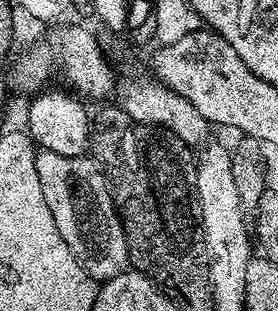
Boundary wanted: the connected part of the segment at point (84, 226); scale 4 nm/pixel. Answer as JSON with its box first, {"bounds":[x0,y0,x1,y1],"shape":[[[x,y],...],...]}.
{"bounds":[34,149,130,281],"shape":[[[43,149],[35,154],[34,160],[42,192],[50,212],[54,214],[56,227],[90,278],[105,281],[127,270],[130,254],[126,230],[102,164],[86,153],[61,156],[60,153]]]}

